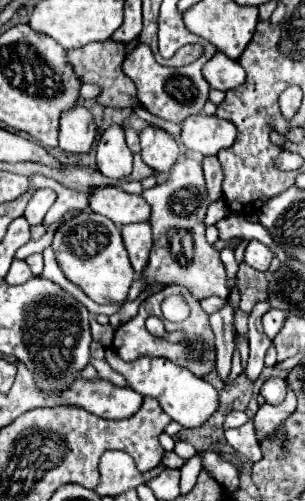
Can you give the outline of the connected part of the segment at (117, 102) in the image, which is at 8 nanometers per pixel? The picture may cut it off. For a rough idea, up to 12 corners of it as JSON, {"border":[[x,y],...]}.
{"border":[[116,40],[68,50],[82,82],[100,86],[96,102],[136,108],[134,82],[122,72],[126,44]]}

